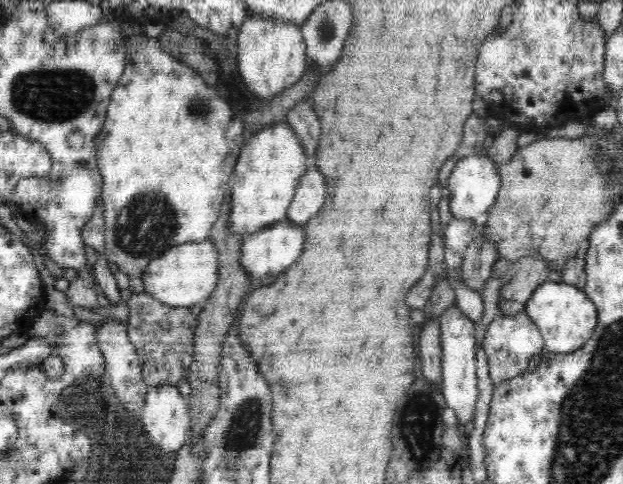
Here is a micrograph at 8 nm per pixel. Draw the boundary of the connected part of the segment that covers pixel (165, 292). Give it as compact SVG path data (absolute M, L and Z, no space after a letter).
M210 239L171 247L162 253L161 257L149 261L149 265L145 267L141 275L144 291L153 295L156 300L177 308L202 305L218 282L218 254Z

